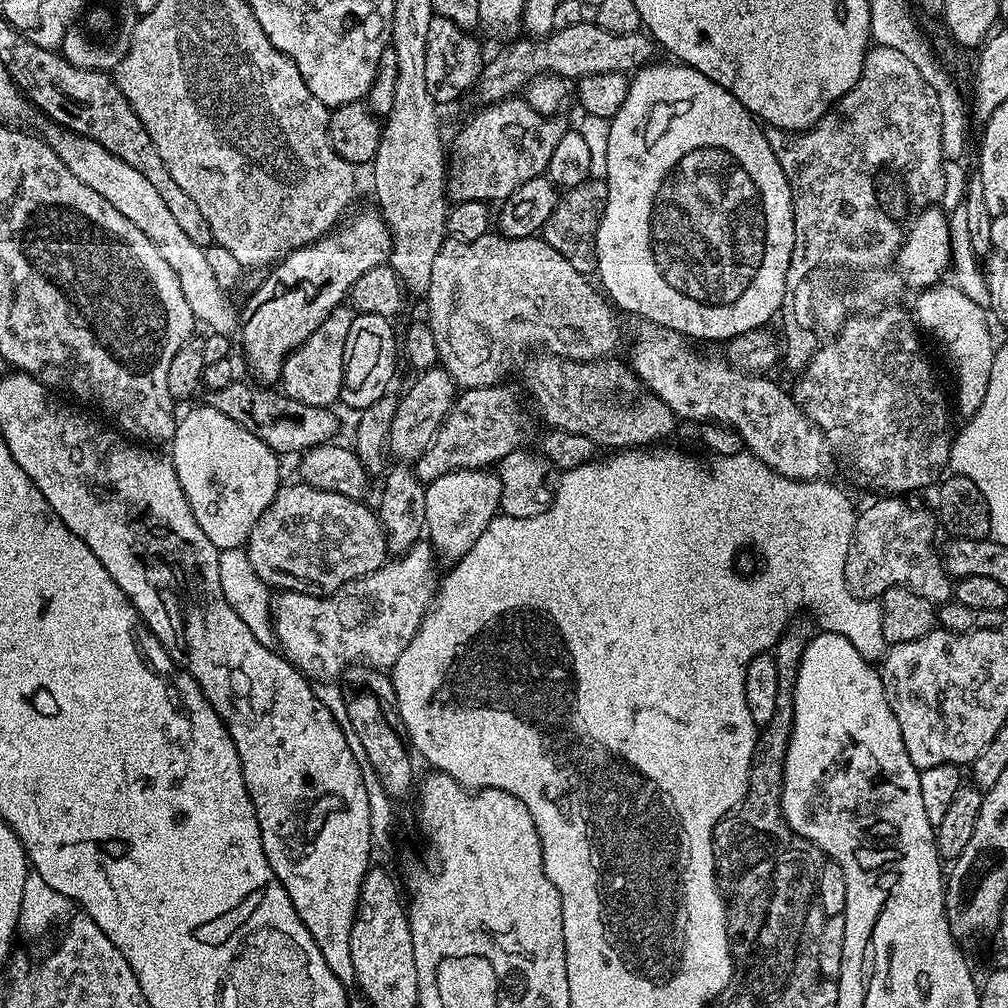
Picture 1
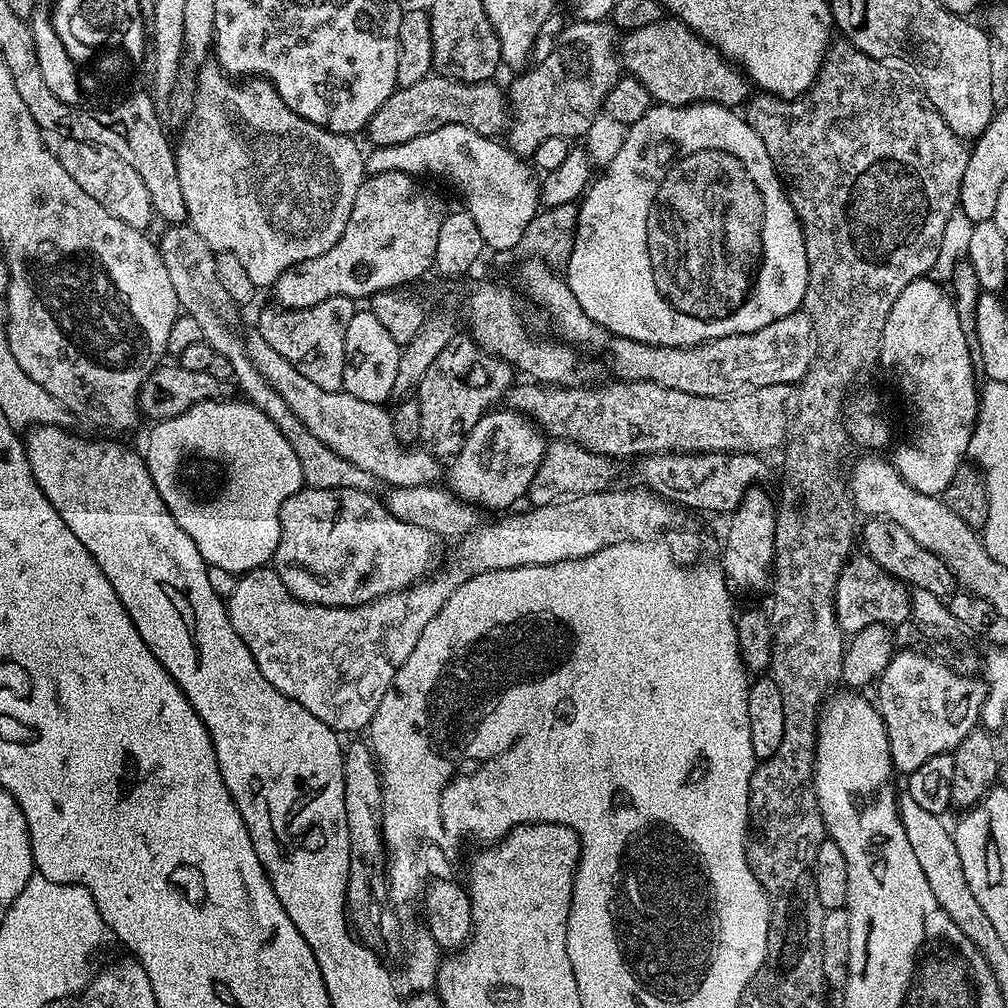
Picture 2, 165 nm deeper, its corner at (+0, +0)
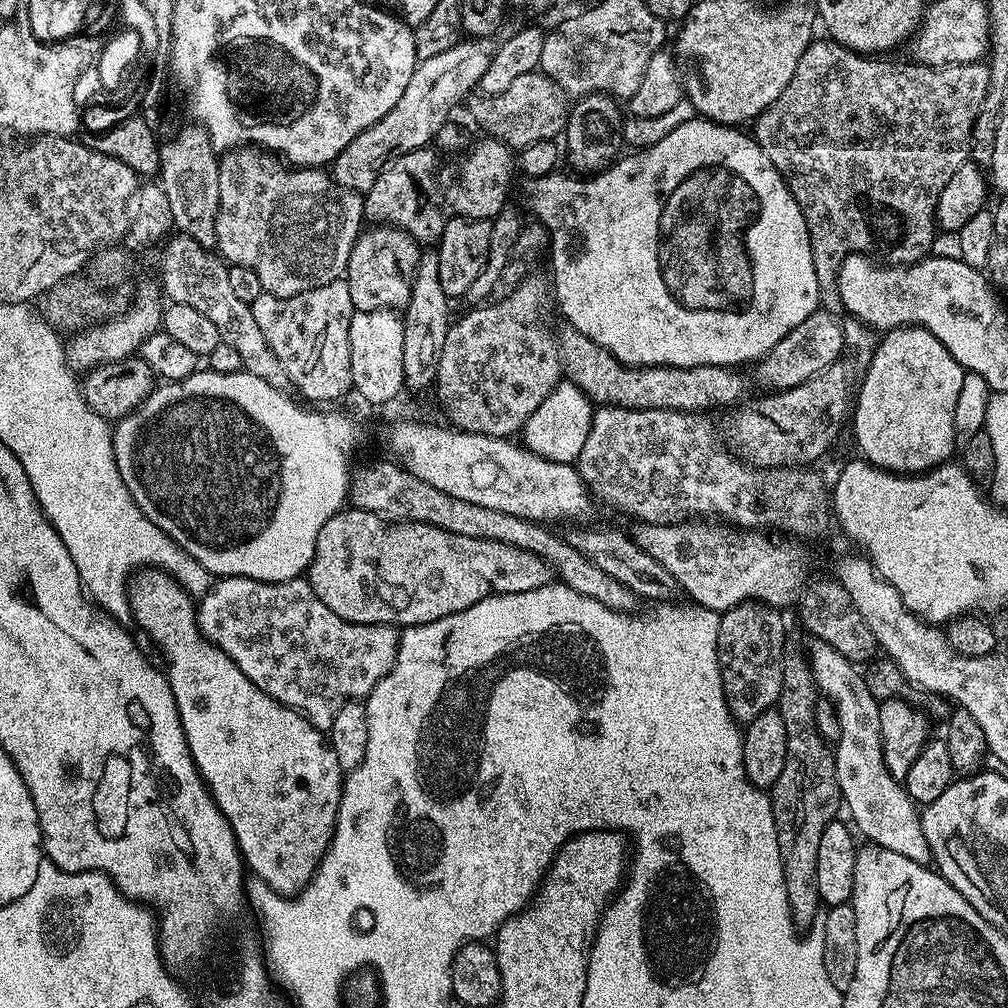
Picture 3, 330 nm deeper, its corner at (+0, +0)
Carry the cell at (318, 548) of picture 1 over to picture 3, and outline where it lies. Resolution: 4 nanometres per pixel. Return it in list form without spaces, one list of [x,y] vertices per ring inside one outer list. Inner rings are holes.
[[[348,506],[335,512],[326,526],[322,526],[306,579],[314,594],[318,594],[338,618],[346,618],[346,622],[411,626],[458,614],[458,610],[466,610],[487,596],[538,590],[553,583],[554,571],[538,554],[518,550],[518,546],[506,546],[506,542],[466,538],[466,534],[450,534],[450,530],[429,524],[385,520],[376,512]]]

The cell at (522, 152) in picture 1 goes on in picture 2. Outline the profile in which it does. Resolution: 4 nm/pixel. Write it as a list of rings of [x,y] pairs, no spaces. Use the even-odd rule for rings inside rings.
[[[577,20],[565,23],[558,42],[554,42],[554,51],[535,66],[521,71],[512,85],[507,85],[506,95],[510,105],[510,123],[506,129],[506,147],[515,156],[530,158],[546,138],[584,138],[591,124],[601,115],[606,94],[614,90],[620,81],[622,65],[618,55],[618,32],[608,22],[586,22]]]

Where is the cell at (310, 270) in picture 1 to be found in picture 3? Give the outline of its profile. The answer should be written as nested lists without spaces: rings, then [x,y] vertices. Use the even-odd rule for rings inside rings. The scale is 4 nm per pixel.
[[[484,136],[469,150],[468,156],[445,154],[435,147],[419,148],[410,154],[402,154],[378,174],[378,182],[370,186],[364,196],[364,215],[373,225],[390,224],[393,228],[403,228],[421,245],[432,246],[444,233],[444,227],[457,218],[491,221],[492,217],[504,211],[509,203],[508,190],[512,186],[514,172],[514,152],[507,144]]]

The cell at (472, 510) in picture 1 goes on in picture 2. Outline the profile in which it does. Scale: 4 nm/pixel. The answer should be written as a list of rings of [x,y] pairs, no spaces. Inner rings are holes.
[[[493,410],[491,412],[487,412],[485,416],[481,418],[480,421],[476,423],[474,426],[474,430],[470,430],[470,434],[466,438],[466,442],[462,442],[462,450],[457,456],[451,457],[449,466],[446,468],[446,480],[448,476],[448,481],[446,481],[447,487],[453,493],[453,495],[460,497],[461,500],[464,500],[467,504],[474,504],[477,508],[481,510],[487,510],[487,508],[506,508],[502,510],[508,510],[511,504],[516,504],[519,500],[523,501],[525,497],[528,495],[528,487],[530,486],[530,482],[534,482],[534,474],[538,470],[538,466],[542,462],[542,458],[544,457],[544,450],[546,447],[546,437],[543,432],[540,431],[539,428],[536,427],[535,424],[532,423],[528,417],[524,416],[521,412],[517,412],[515,410],[503,410],[504,412],[500,412],[501,410]]]

